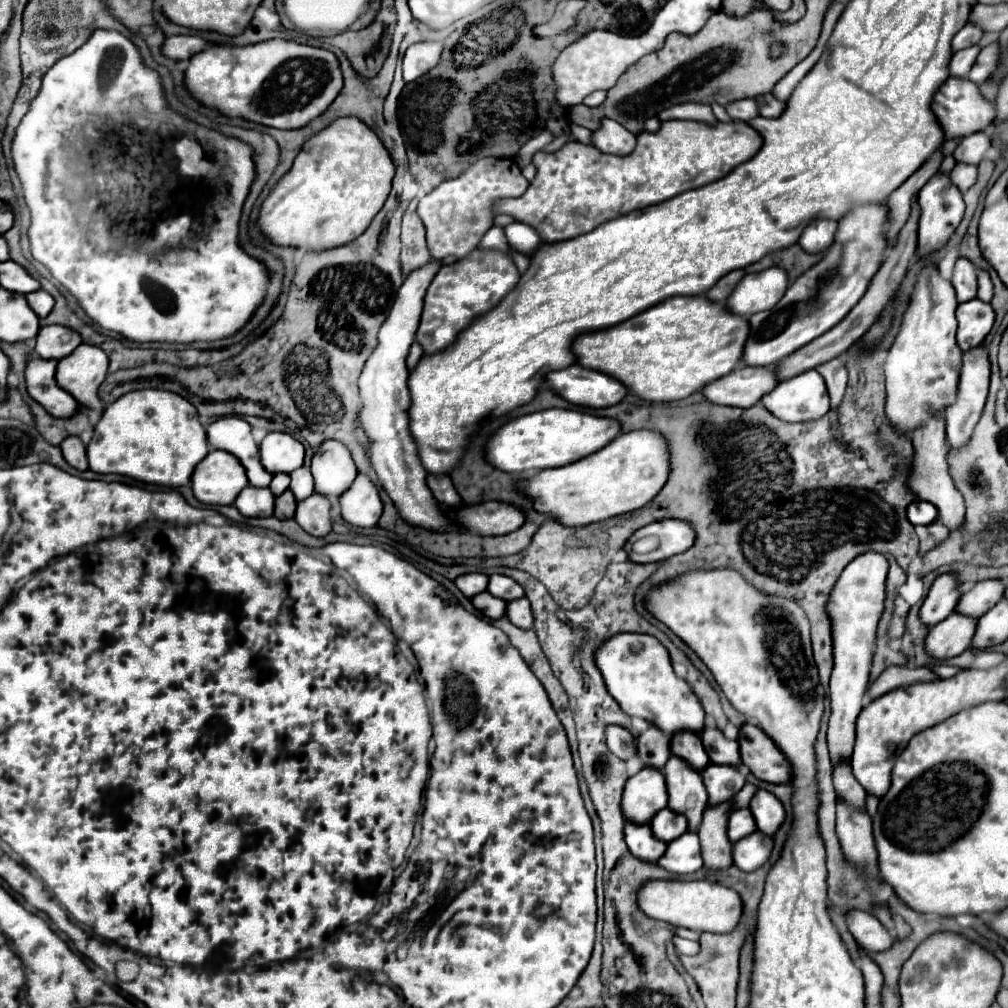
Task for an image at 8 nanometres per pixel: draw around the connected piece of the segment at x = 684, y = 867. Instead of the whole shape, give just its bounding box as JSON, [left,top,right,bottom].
[658,832,702,874]

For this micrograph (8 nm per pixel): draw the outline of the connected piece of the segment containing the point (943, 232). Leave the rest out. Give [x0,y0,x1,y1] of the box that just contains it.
[916,174,964,258]

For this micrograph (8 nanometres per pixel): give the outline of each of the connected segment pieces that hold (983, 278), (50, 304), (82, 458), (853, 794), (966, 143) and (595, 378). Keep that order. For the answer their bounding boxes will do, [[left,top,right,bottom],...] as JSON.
[[978,272,992,302],[26,290,54,318],[62,436,88,470],[834,760,866,808],[954,132,990,164],[546,364,628,408]]

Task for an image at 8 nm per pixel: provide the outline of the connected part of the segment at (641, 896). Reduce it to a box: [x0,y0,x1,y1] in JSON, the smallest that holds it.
[638,880,742,932]

